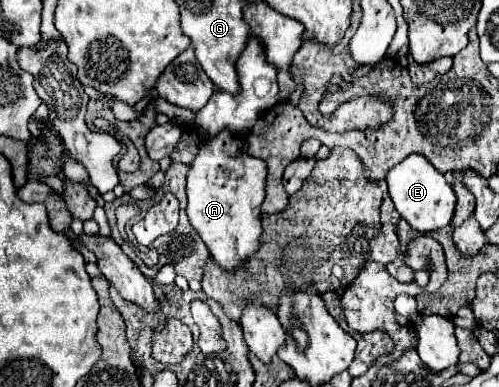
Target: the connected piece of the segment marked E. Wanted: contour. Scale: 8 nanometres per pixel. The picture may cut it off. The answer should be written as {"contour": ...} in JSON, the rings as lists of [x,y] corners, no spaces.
{"contour":[[[405,157],[399,165],[395,165],[387,173],[385,179],[387,179],[389,195],[395,203],[395,209],[401,213],[403,219],[409,221],[413,229],[427,233],[451,223],[453,211],[455,211],[453,187],[447,183],[445,175],[439,173],[429,161],[423,161],[423,157]]]}

